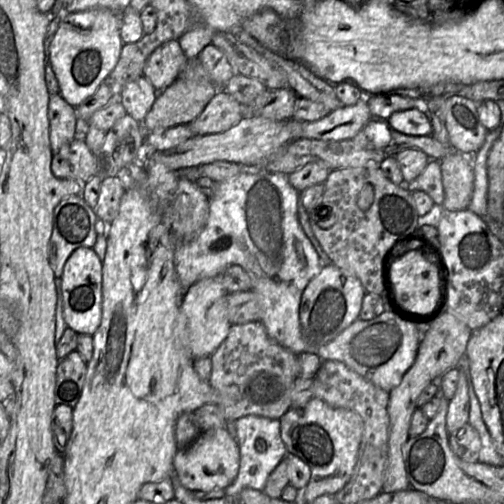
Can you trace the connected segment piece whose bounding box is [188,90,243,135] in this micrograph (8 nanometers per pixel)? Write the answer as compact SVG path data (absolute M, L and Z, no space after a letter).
M219 90L188 125L194 135L207 135L228 130L242 119L241 103L224 90Z

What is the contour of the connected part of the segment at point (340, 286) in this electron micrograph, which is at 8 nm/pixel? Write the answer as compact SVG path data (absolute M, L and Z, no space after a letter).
M332 263L322 266L320 273L306 286L300 302L299 320L304 340L314 347L320 347L336 338L343 330L359 319L365 294L366 291L363 285L354 275L349 274Z

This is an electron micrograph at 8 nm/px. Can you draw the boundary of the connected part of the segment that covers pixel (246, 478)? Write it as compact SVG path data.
M247 415L235 420L235 425L240 447L240 466L232 485L238 487L239 494L244 488L263 492L268 477L288 453L280 433L280 420Z

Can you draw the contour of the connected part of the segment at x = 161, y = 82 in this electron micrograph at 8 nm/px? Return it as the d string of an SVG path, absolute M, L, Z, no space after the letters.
M169 40L157 47L147 59L143 75L157 92L172 85L188 61L178 40Z

